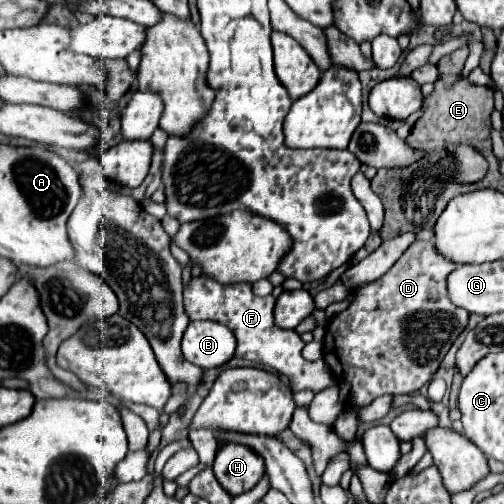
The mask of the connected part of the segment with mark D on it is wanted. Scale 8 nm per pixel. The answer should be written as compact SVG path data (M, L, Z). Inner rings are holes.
M416 240L384 276L380 276L376 282L354 288L350 306L330 318L324 334L324 360L336 380L350 384L350 398L346 410L332 424L334 432L344 442L356 440L356 430L362 424L358 412L372 400L384 394L412 394L422 388L422 384L428 384L432 374L438 370L446 350L468 324L470 314L462 308L456 308L446 294L446 276L452 270L454 262L440 256L434 250L434 242Z

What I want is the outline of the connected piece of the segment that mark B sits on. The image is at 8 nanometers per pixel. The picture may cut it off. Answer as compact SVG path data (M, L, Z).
M190 322L182 338L182 354L202 370L224 366L236 350L236 338L218 322Z

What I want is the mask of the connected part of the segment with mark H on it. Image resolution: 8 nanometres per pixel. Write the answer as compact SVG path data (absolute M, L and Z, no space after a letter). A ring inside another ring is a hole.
M236 442L224 444L216 452L212 470L222 488L232 496L252 490L266 474L264 460L260 458L260 454Z

